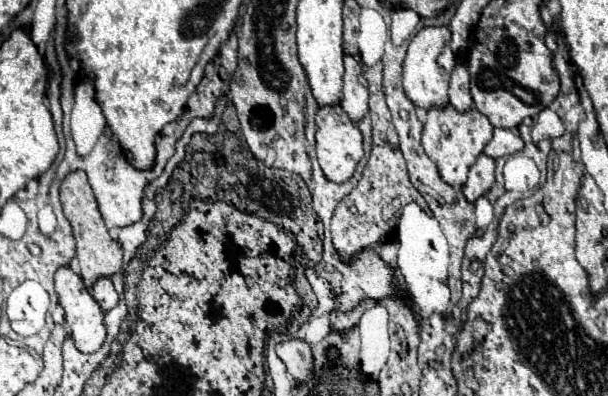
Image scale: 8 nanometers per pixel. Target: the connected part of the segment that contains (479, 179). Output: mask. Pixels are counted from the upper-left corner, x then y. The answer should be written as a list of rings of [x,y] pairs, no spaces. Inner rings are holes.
[[[481,154],[475,164],[469,168],[469,178],[463,184],[463,194],[469,202],[475,202],[479,196],[487,194],[493,186],[493,172],[495,172],[495,158]]]

